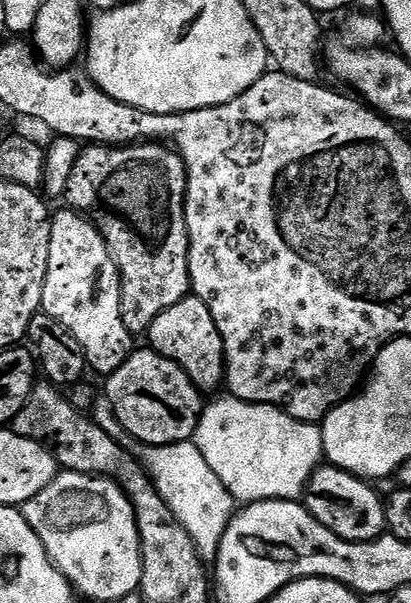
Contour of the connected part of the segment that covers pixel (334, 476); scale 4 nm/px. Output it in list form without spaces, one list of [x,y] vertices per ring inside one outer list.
[[[326,464],[310,477],[304,505],[316,520],[320,520],[320,524],[324,524],[324,528],[336,532],[336,536],[349,542],[371,542],[373,538],[381,538],[386,530],[386,507],[383,499],[378,499],[377,492],[370,486],[373,485],[369,481]]]

